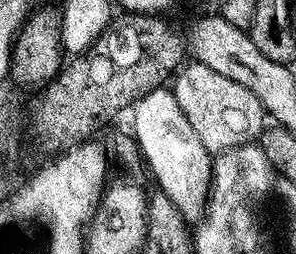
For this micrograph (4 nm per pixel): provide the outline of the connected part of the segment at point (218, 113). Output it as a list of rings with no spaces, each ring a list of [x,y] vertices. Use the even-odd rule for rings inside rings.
[[[192,61],[184,65],[174,77],[171,89],[179,108],[191,123],[191,128],[197,132],[206,150],[212,154],[250,145],[266,127],[266,110],[255,94],[203,63]]]

